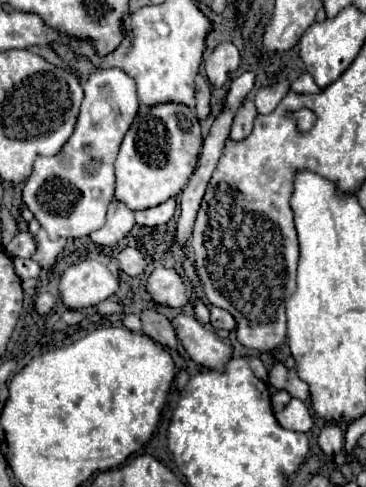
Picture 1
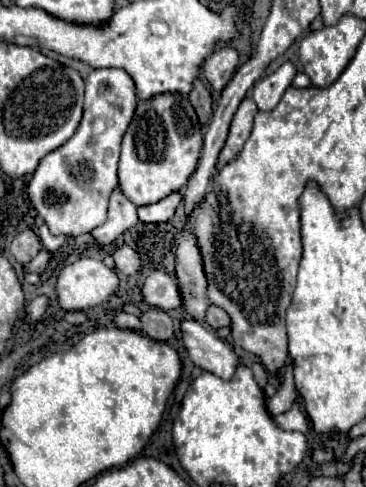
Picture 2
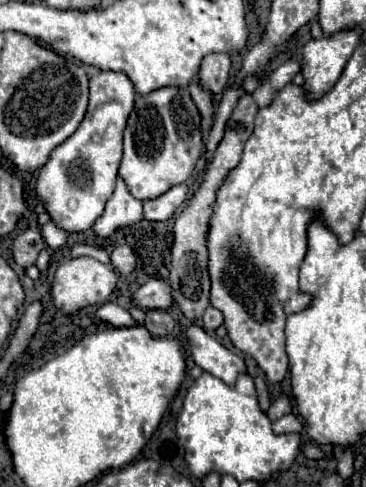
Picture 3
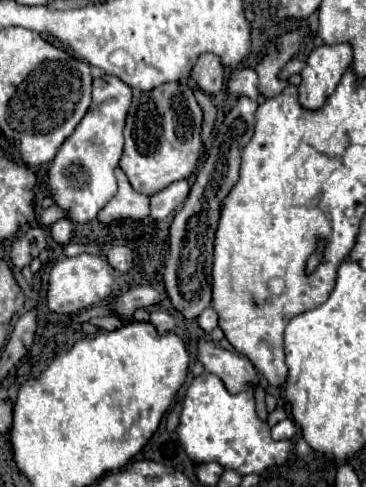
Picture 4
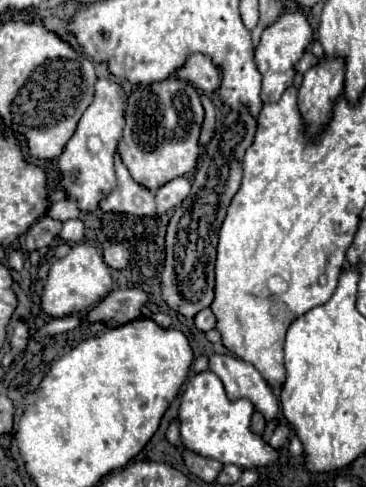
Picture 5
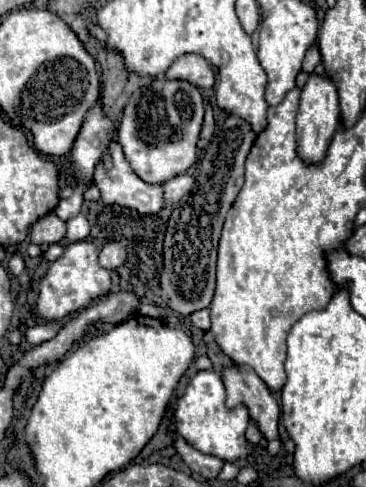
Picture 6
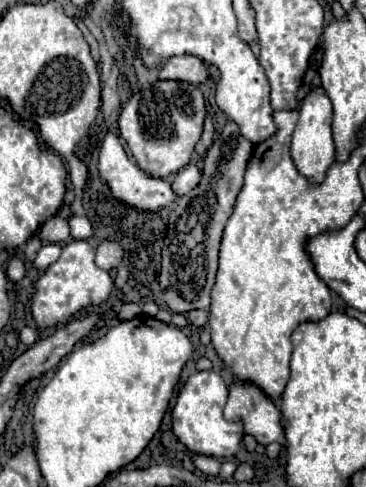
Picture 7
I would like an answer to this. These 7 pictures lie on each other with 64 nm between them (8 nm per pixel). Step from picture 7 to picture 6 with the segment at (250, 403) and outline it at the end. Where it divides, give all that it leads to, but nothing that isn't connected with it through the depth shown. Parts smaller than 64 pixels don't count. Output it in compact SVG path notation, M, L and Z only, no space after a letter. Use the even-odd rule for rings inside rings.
M240 364L224 366L222 382L228 394L226 400L228 408L234 408L236 404L248 406L250 418L258 422L262 436L266 436L268 440L280 438L278 434L280 406L272 396L270 388L250 366L240 366Z

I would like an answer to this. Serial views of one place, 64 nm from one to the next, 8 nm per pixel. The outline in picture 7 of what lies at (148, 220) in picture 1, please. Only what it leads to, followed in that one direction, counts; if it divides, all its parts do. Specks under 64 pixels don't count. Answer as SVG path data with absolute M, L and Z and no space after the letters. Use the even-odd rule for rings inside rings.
M190 164L188 168L182 168L182 170L174 176L174 180L172 180L172 192L174 192L176 196L184 196L184 194L188 194L192 188L196 188L198 182L200 182L200 170L198 170L194 164Z

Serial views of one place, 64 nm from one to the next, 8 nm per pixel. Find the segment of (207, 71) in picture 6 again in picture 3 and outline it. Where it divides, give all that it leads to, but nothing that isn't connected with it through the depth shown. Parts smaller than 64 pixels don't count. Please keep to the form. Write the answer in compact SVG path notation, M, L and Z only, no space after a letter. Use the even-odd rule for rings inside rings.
M208 54L204 60L202 60L202 66L200 66L200 82L206 90L210 92L222 92L228 84L228 78L230 78L230 68L232 68L232 58L230 54Z

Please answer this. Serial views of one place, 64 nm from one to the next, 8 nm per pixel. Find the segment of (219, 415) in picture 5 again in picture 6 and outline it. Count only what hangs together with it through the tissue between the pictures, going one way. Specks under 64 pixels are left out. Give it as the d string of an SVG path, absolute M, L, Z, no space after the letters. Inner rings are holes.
M202 370L188 382L184 396L178 400L174 416L176 432L202 454L216 456L224 462L236 462L252 456L256 450L256 446L246 440L246 426L250 420L246 406L226 408L226 390L214 370Z

